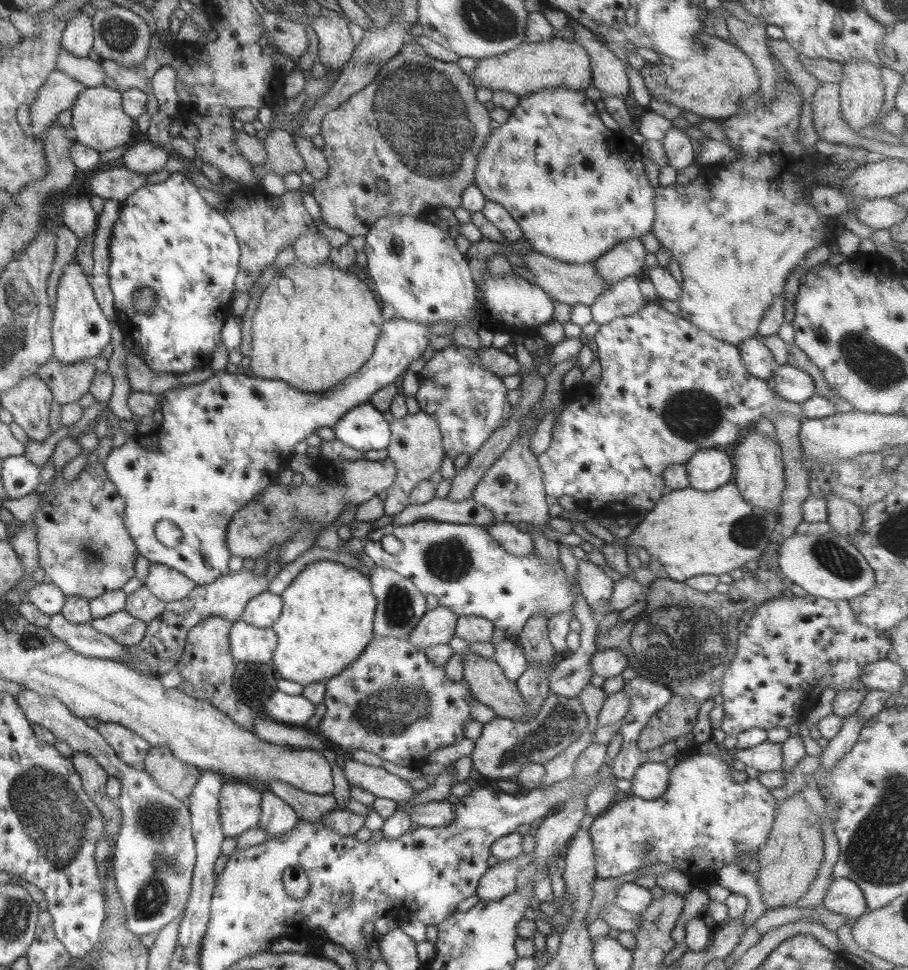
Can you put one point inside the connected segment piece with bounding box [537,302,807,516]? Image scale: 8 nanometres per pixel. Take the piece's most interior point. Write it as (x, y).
(667, 390)

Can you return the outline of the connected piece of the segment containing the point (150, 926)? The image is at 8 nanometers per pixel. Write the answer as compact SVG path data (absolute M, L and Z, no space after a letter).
M26 689L18 692L16 697L33 727L39 724L47 728L72 750L91 756L110 777L123 784L120 796L115 800L122 812L122 821L115 838L112 876L125 903L126 926L139 936L156 935L183 914L191 892L197 851L188 803L162 790L152 774L141 766L122 762L113 746L95 728L72 714L57 698L44 698Z

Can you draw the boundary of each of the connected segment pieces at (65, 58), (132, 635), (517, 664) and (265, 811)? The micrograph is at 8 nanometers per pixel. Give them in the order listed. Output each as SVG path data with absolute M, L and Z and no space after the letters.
M64 47L58 56L57 70L65 71L70 78L77 79L86 87L104 85L105 74L99 62L89 57L80 58L71 55Z
M125 611L104 618L91 618L89 623L94 630L128 647L138 644L144 638L147 629L146 622Z
M516 638L502 639L494 645L494 660L503 668L506 678L514 683L526 672L529 660L525 657L523 648L517 643Z
M268 788L261 789L261 818L259 826L266 830L269 838L280 838L296 828L298 814L284 800Z

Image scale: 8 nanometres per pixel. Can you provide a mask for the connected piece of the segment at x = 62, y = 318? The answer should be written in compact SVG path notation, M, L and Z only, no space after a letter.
M78 261L67 264L59 279L57 300L52 320L53 358L60 363L96 361L105 347L111 343L109 317L97 301L92 284L82 271Z

